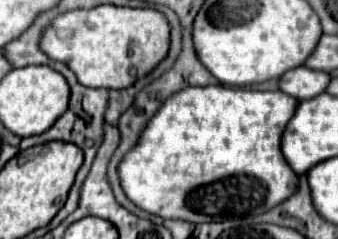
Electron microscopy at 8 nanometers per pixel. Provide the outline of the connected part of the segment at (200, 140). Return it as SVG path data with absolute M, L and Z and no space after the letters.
M207 85L207 87L187 87L185 91L179 91L177 95L171 95L163 107L155 113L155 117L147 123L145 131L141 133L141 141L125 155L123 163L119 165L119 177L121 185L127 193L127 197L141 209L155 213L163 219L183 219L189 223L207 223L207 221L227 221L233 217L245 217L245 215L261 215L265 211L271 211L285 199L289 199L297 191L299 177L295 171L285 163L285 157L281 155L281 131L285 131L285 123L293 117L293 111L297 109L297 99L283 91L249 91L249 89L233 89L225 85Z

